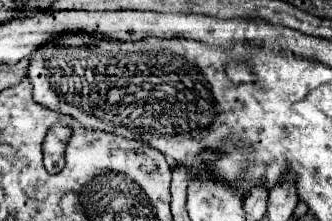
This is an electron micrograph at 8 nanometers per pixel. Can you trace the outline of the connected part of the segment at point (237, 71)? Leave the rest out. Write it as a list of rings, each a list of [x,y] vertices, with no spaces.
[[[229,64],[229,68],[225,68],[229,80],[233,80],[233,84],[245,84],[249,80],[257,80],[253,76],[253,72],[249,72],[249,68],[245,68],[245,64]]]

